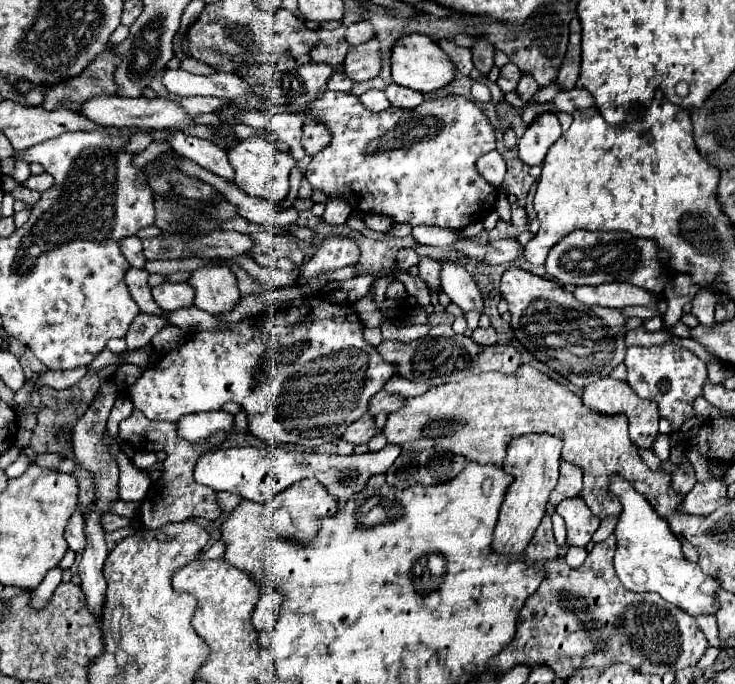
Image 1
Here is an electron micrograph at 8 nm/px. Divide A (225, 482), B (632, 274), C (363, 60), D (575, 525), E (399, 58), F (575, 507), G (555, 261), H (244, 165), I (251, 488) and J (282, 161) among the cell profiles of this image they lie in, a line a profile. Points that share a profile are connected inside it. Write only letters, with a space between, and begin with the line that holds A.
A I
B G
C
D F
E
H J

